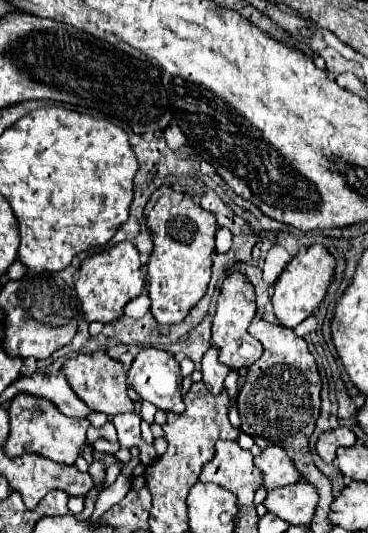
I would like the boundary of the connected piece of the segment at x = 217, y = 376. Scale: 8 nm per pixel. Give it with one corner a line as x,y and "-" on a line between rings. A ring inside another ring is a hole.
210,346
210,350
202,356
202,382
208,386
208,390
216,396
222,392
224,386
224,378
228,376
230,368
226,368
220,360
218,360
218,348

